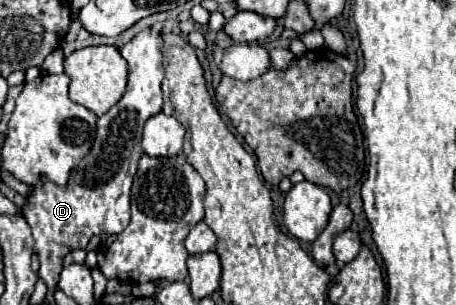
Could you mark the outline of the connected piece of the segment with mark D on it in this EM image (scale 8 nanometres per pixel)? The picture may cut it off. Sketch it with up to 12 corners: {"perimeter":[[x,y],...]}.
{"perimeter":[[161,35],[121,55],[127,91],[97,119],[83,165],[41,177],[21,213],[39,277],[131,219],[139,135],[163,109]]}

